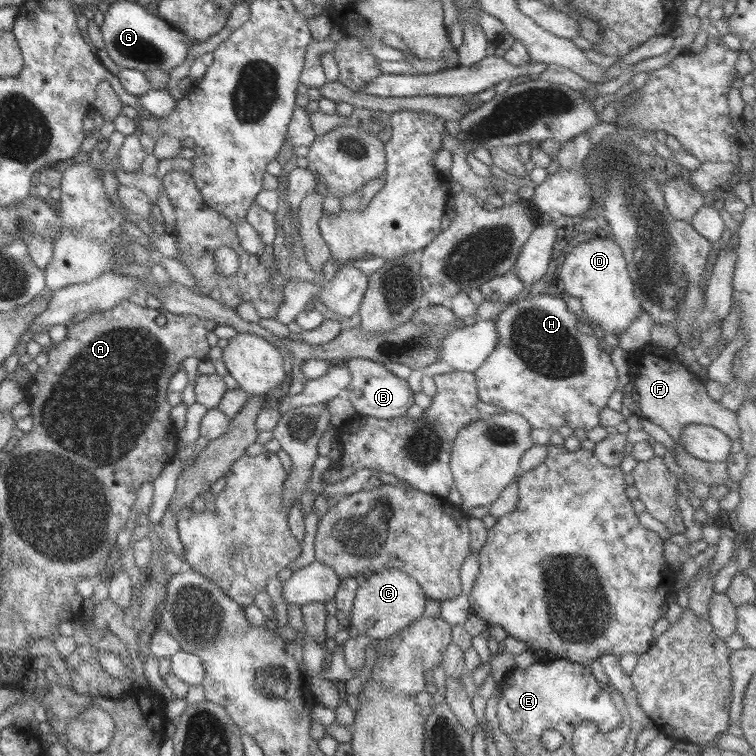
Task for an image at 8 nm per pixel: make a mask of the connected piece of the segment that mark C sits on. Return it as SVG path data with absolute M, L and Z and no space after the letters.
M384 568L370 575L361 586L357 586L349 612L349 626L355 628L359 636L366 636L371 641L382 640L417 620L423 614L426 600L419 584L408 574Z

